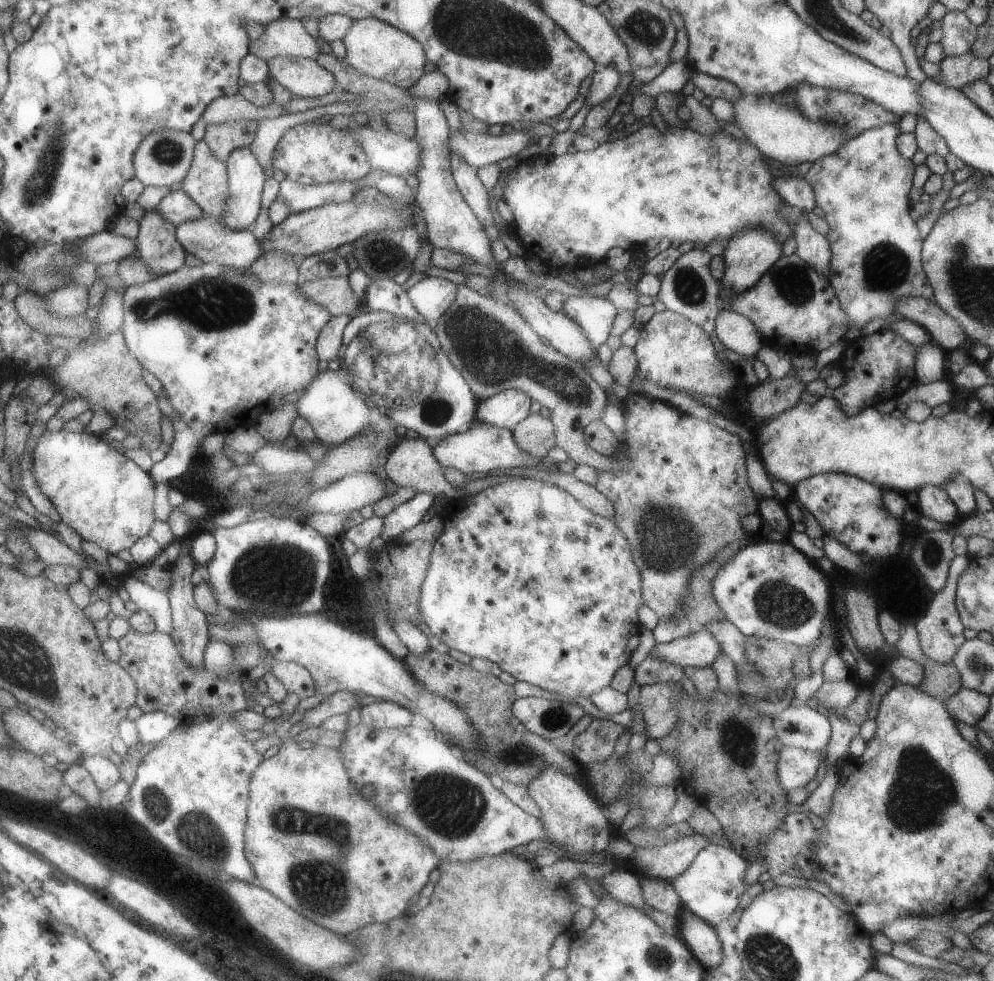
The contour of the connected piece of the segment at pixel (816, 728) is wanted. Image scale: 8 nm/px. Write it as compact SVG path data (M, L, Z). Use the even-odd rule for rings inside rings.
M808 705L786 708L773 723L783 746L821 751L832 736L830 719Z

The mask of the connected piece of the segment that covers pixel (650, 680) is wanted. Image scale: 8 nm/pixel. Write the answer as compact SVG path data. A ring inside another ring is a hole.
M650 654L635 669L635 682L641 687L656 683L681 683L685 671L681 666L670 664Z

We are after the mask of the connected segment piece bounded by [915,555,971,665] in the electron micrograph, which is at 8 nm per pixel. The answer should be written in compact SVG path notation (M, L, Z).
M955 555L952 559L952 564L950 564L950 574L948 575L948 580L946 580L946 586L941 591L935 593L932 602L928 606L928 610L926 610L926 614L915 624L922 650L934 662L943 665L952 663L958 648L966 642L963 633L965 626L962 624L955 603L955 594L957 591L957 580L962 572L964 572L964 569L968 568L970 559L968 555Z

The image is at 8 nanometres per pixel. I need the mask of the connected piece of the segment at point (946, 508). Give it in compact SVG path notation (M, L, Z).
M926 484L918 492L920 514L938 523L953 524L958 518L956 503L946 494L944 487Z

